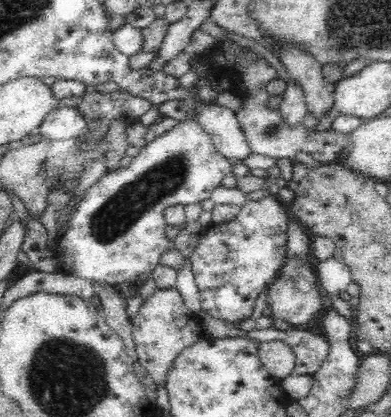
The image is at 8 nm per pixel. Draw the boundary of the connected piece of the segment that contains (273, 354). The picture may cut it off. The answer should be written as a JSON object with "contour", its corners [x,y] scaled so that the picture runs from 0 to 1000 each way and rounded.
{"contour":[[[708,813],[665,823],[662,859],[693,902],[726,909],[749,899],[757,859],[744,827]]]}

